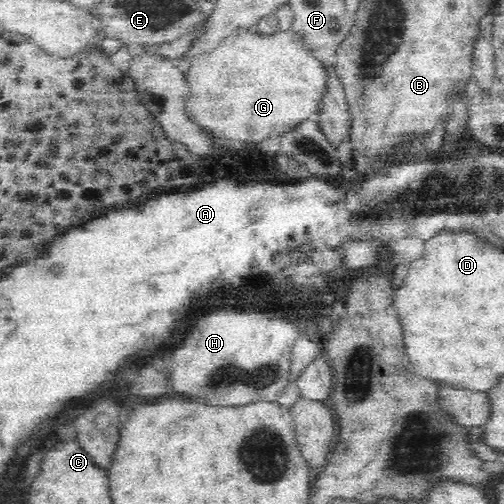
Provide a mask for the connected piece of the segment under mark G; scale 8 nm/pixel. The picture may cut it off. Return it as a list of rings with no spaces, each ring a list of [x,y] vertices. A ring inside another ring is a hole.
[[[239,31],[227,34],[210,52],[188,61],[184,114],[208,135],[218,139],[262,142],[272,134],[316,114],[325,82],[324,67],[296,33],[258,35]]]

